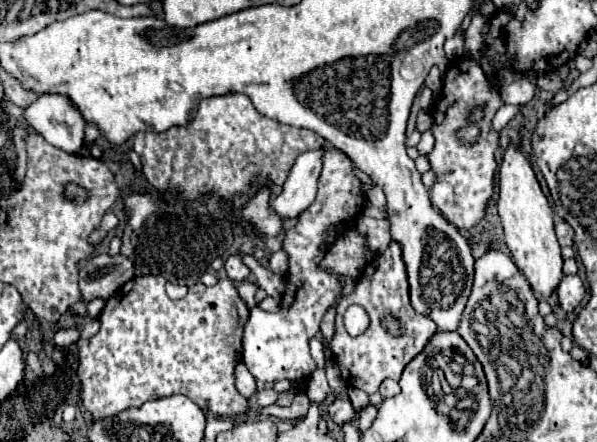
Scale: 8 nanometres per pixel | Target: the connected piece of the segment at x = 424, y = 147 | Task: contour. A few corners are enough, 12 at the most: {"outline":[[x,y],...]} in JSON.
{"outline":[[431,130],[423,132],[417,150],[421,156],[429,154],[435,144]]}

